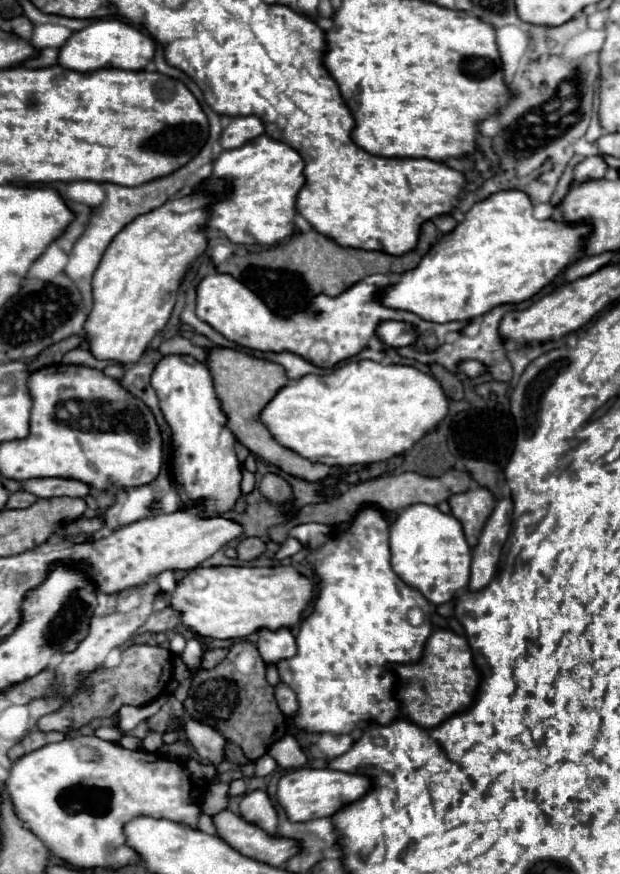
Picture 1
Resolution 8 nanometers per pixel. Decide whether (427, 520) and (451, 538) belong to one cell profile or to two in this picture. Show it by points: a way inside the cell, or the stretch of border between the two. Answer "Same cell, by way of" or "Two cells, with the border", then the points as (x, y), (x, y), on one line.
Same cell, by way of (441, 527)

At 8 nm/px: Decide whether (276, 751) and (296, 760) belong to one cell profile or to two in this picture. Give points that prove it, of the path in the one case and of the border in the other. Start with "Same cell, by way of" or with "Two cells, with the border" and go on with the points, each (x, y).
Same cell, by way of (286, 758)

